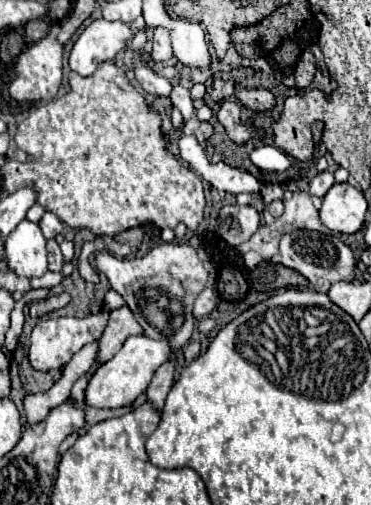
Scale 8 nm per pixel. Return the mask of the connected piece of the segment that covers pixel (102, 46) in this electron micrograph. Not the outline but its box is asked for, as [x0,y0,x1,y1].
[68,18,134,76]

